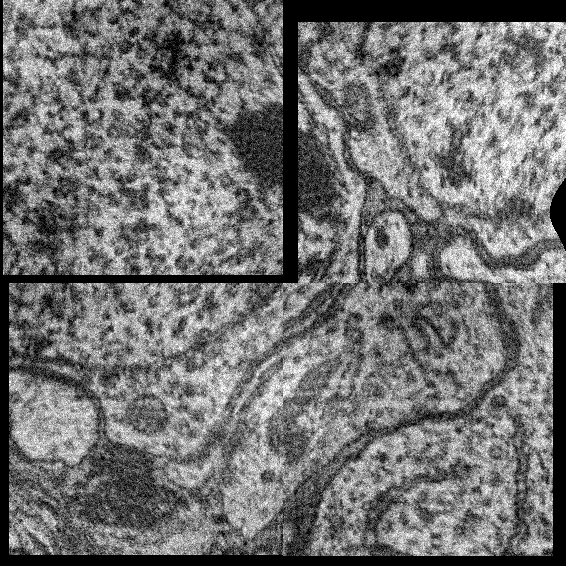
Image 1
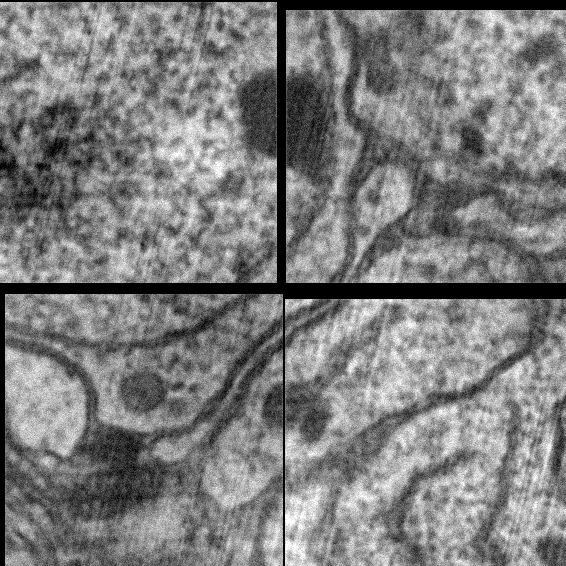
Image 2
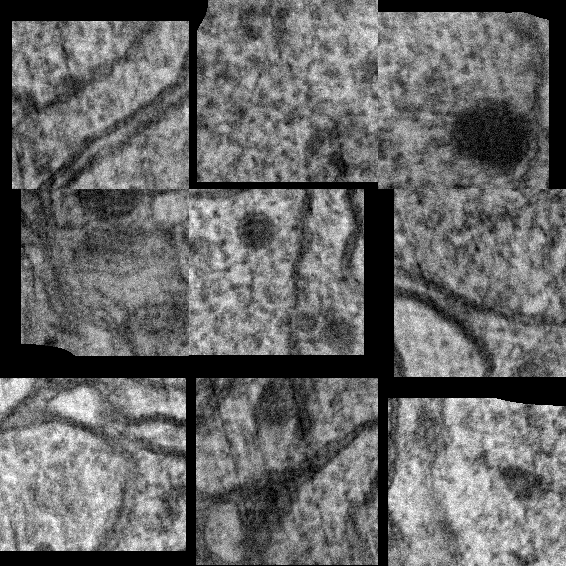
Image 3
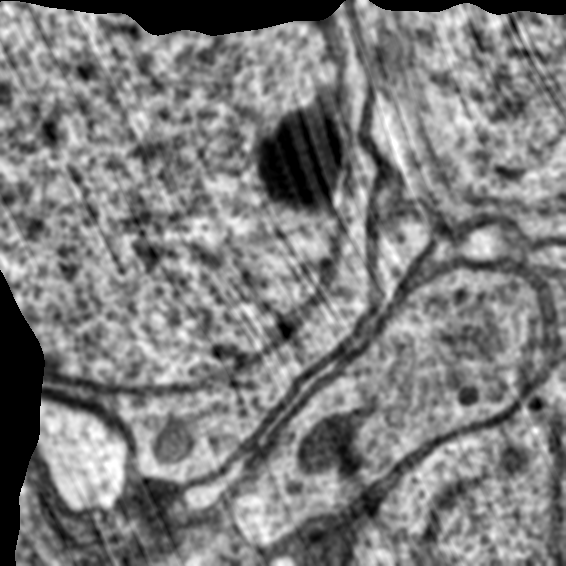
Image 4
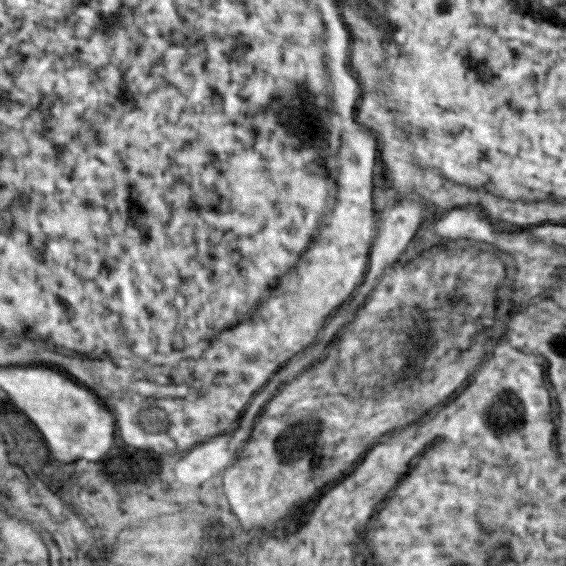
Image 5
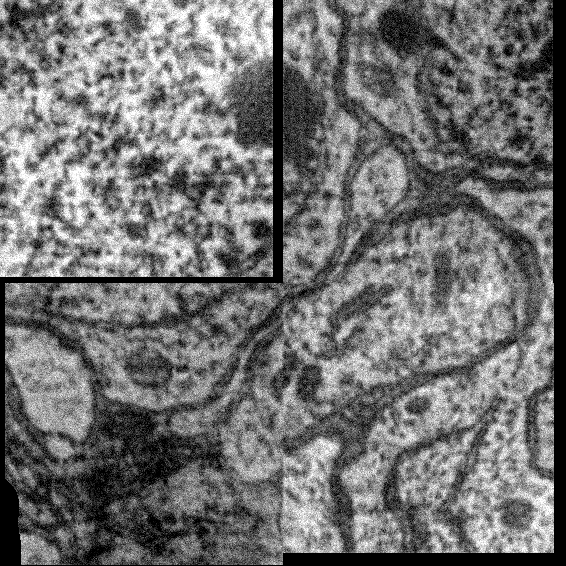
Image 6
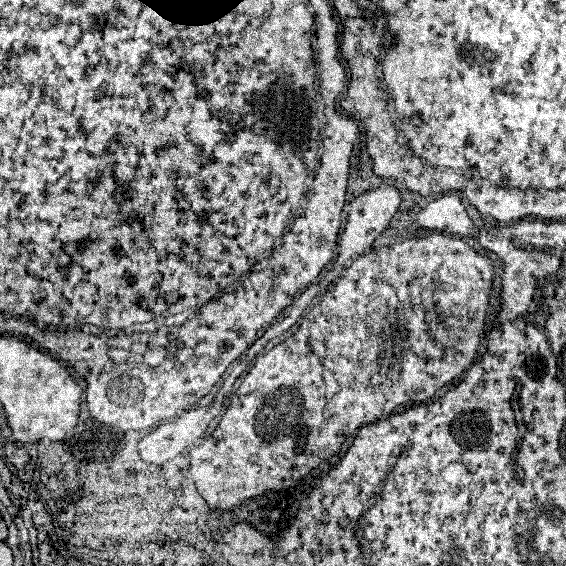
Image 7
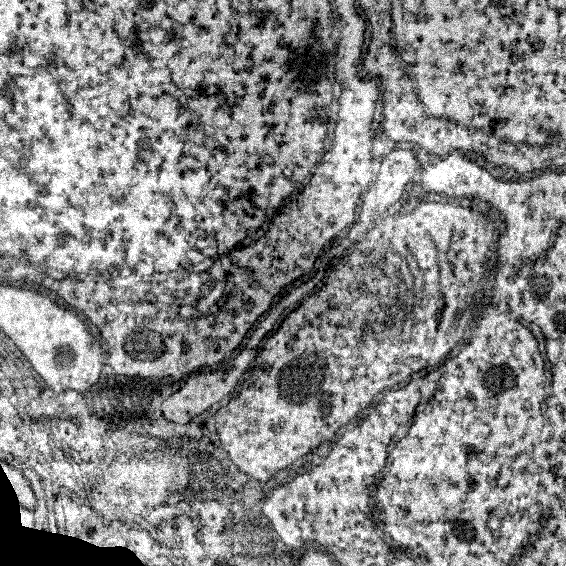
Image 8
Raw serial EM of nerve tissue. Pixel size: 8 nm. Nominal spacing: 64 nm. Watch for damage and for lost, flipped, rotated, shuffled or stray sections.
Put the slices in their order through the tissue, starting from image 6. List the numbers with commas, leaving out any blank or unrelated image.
6, 2, 1, 4, 3, 7, 5, 8

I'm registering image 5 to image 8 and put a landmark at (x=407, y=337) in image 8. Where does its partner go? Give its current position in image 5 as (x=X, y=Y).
(x=409, y=389)

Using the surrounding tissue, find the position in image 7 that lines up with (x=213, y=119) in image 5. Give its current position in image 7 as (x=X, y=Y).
(x=199, y=115)

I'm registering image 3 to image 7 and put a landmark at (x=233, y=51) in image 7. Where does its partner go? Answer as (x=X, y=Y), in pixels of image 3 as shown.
(x=453, y=75)

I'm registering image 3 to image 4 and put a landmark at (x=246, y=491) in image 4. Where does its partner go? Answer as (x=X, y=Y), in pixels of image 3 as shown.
(x=201, y=430)

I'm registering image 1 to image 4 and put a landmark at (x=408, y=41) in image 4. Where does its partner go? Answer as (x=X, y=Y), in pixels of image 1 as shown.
(x=372, y=80)

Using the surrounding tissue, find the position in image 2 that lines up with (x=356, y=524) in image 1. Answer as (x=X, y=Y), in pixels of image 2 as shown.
(x=373, y=518)

